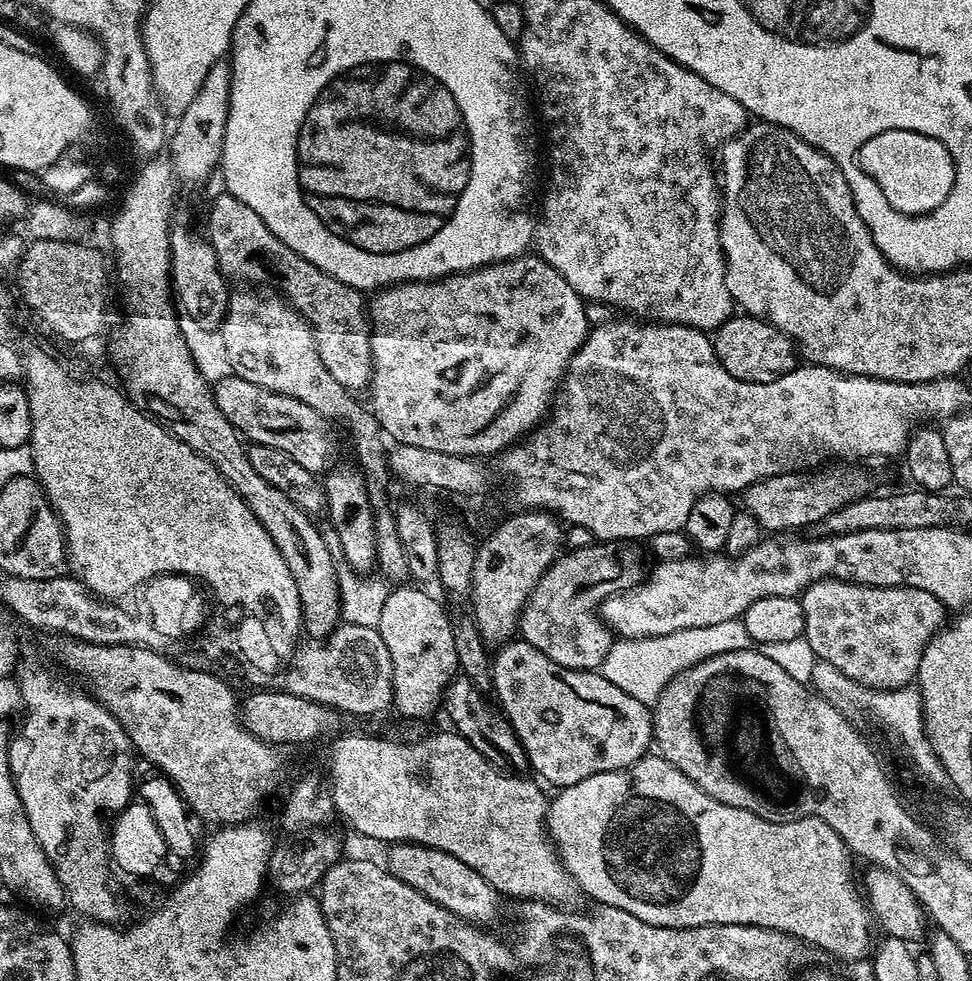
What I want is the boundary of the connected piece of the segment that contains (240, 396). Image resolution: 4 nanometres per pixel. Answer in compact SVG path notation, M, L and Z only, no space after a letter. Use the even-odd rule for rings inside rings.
M226 376L214 392L216 404L227 420L251 443L270 446L298 462L313 474L323 473L332 456L332 440L327 419L304 402L255 386L246 379Z

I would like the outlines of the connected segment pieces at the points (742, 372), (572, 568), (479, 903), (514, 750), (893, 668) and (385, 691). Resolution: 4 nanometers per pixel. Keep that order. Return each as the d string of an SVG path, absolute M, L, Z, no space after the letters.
M733 314L711 337L714 354L735 380L765 384L774 382L798 367L798 349L792 339L770 322L747 314Z
M588 542L585 548L576 548L573 552L565 551L557 556L556 561L538 578L538 586L530 594L530 598L524 603L520 611L520 622L518 625L519 635L534 650L546 654L558 666L570 670L582 670L591 672L603 669L604 659L614 643L613 633L607 624L600 619L597 609L606 598L616 596L619 592L626 592L644 579L645 569L640 569L640 548L636 542Z
M420 844L391 845L386 867L407 885L414 886L419 893L430 898L435 904L458 914L468 923L486 926L498 914L502 898L492 884L486 882L476 870L467 866L461 859L445 851Z
M463 674L456 675L449 685L447 685L442 701L442 712L448 715L448 720L453 729L459 732L460 735L466 737L474 746L474 750L478 750L488 759L493 766L501 770L511 770L513 773L520 774L528 768L528 756L524 752L523 746L520 744L520 739L516 737L516 732L512 729L512 725L495 707L487 708L484 705L484 696L479 692L477 685Z
M819 580L800 593L798 599L804 615L803 636L810 642L810 650L814 650L817 660L830 662L830 666L842 670L846 678L876 691L898 691L909 687L916 679L926 646L946 624L944 603L934 598L934 594L926 594L926 590L917 588L883 588L851 584L845 580Z
M341 623L325 640L307 639L296 649L292 663L282 676L283 689L298 697L310 699L351 716L370 716L393 705L393 668L390 654L377 627Z

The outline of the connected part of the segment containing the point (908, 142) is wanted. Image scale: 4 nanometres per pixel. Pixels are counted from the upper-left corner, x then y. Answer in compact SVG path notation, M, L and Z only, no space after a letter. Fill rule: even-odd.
M890 132L890 134L884 134L884 136L875 136L870 142L862 142L852 152L845 152L844 159L842 161L844 168L853 168L856 172L864 172L864 180L872 180L872 188L880 188L880 204L888 204L892 206L894 210L900 206L902 210L926 210L926 208L932 208L936 206L948 192L950 184L952 184L952 164L950 164L950 158L948 154L944 152L944 148L934 142L934 140L928 140L928 138L922 138L922 136L916 136L916 132Z

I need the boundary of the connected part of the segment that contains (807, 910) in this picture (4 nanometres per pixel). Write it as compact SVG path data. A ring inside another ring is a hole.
M658 754L644 756L629 768L610 770L594 774L590 778L582 778L582 782L569 788L561 788L555 795L556 797L551 797L546 817L549 837L573 884L581 893L585 892L590 899L596 900L592 902L597 905L614 906L618 910L626 910L626 914L634 914L634 918L642 918L642 922L667 928L693 928L711 924L745 924L769 928L775 932L785 932L788 936L797 936L813 949L821 948L822 951L829 952L840 960L860 960L873 951L874 921L858 887L857 877L856 880L852 877L854 857L842 842L842 838L834 834L834 830L830 830L830 826L826 826L826 822L822 822L816 816L797 815L796 820L767 820L745 808L722 806L722 802L714 802L710 794L702 794L702 790L698 790L698 786L694 786L694 782L690 782L690 778L682 774L682 770L670 766L670 762L666 762Z

